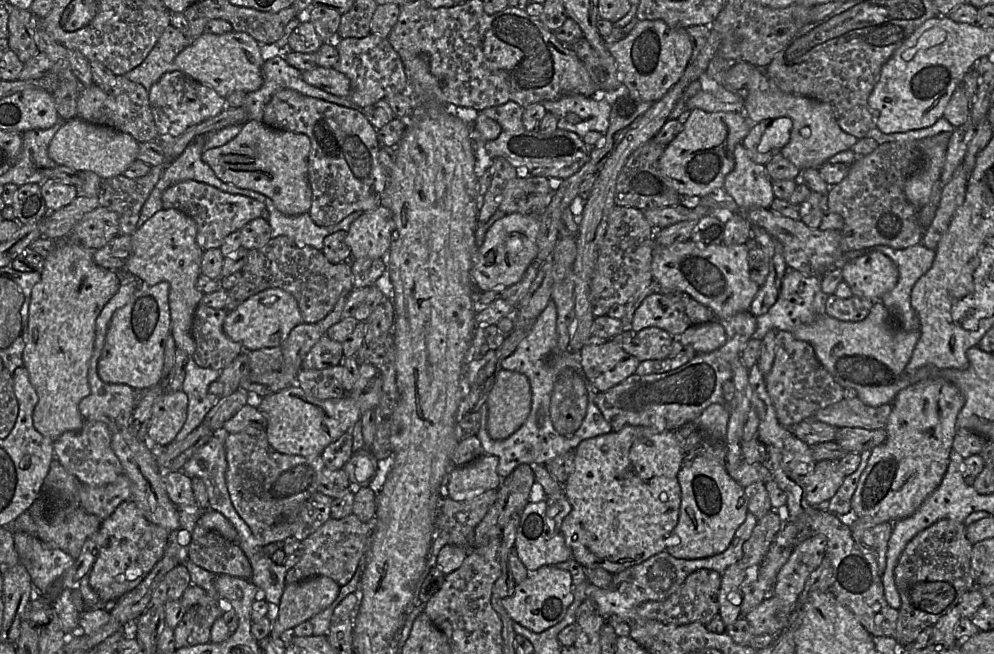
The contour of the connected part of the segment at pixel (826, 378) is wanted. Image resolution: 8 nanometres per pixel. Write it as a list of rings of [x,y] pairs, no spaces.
[[[778,331],[776,335],[775,358],[769,374],[765,377],[766,388],[776,411],[779,423],[791,429],[803,420],[814,418],[815,413],[844,399],[845,388],[838,384],[820,363],[814,349],[808,342],[798,340],[790,331]]]

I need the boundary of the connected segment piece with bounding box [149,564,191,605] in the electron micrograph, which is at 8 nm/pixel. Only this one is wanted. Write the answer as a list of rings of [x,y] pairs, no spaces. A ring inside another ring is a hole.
[[[178,564],[162,578],[152,593],[149,605],[165,605],[168,601],[179,600],[189,586],[189,571],[184,564]]]

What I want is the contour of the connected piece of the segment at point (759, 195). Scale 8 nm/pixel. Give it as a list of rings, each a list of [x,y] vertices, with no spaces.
[[[742,143],[734,149],[735,166],[725,177],[724,190],[742,210],[771,208],[775,199],[765,165],[755,163]]]

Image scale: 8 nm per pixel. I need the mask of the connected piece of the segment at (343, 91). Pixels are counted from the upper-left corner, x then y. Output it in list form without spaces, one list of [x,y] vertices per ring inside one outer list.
[[[315,67],[301,72],[302,79],[309,85],[338,97],[349,97],[351,83],[349,78],[335,68]]]

